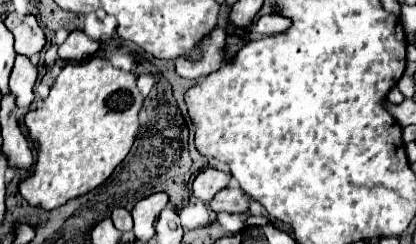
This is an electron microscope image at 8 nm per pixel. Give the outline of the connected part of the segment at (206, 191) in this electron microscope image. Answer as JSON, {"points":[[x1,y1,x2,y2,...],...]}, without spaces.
{"points":[[206,167,192,181,192,195,198,197,198,199,202,199,202,201,210,201,228,183,230,183,230,173]]}

